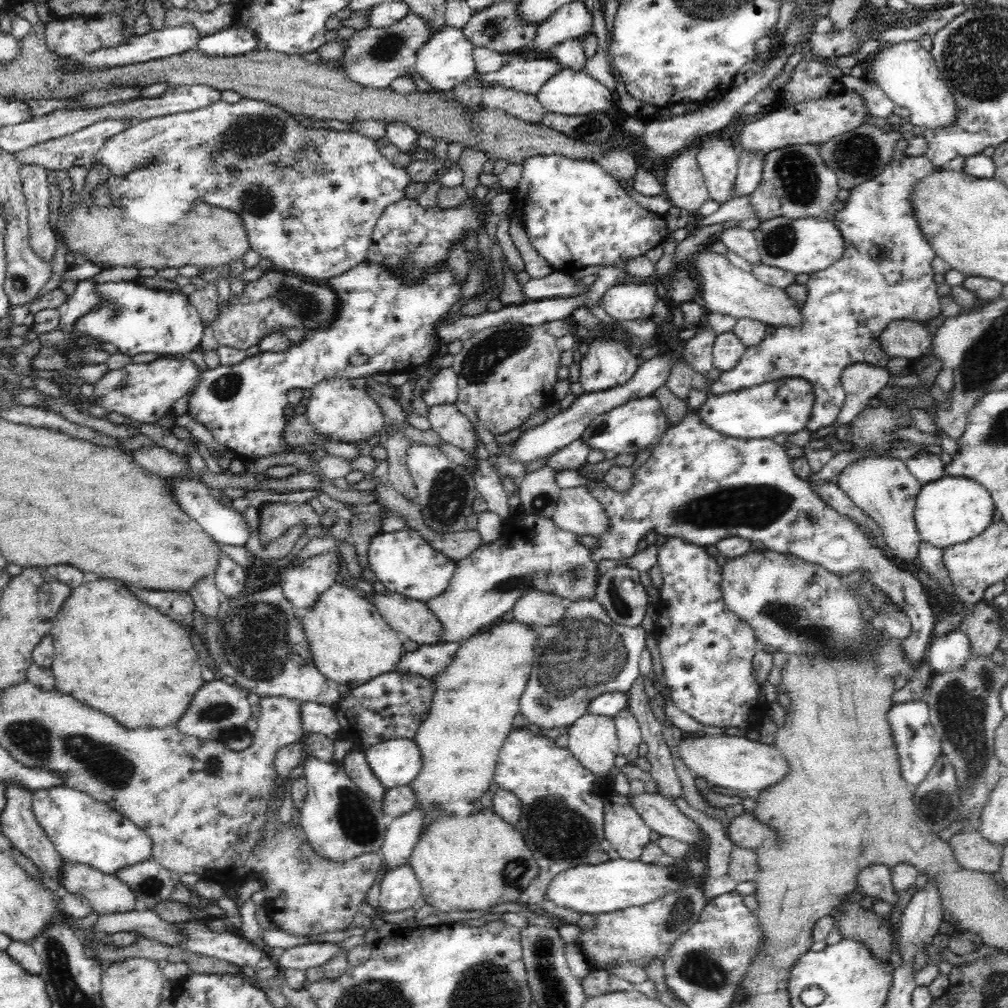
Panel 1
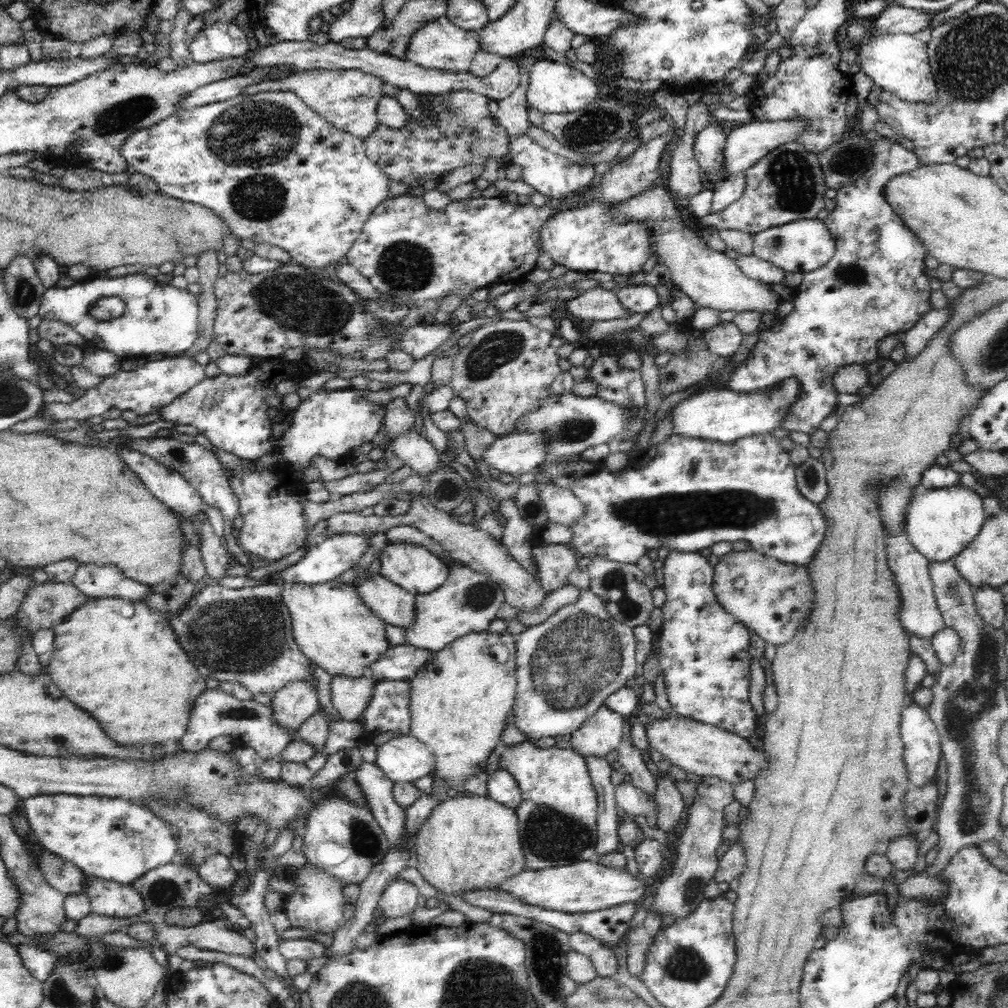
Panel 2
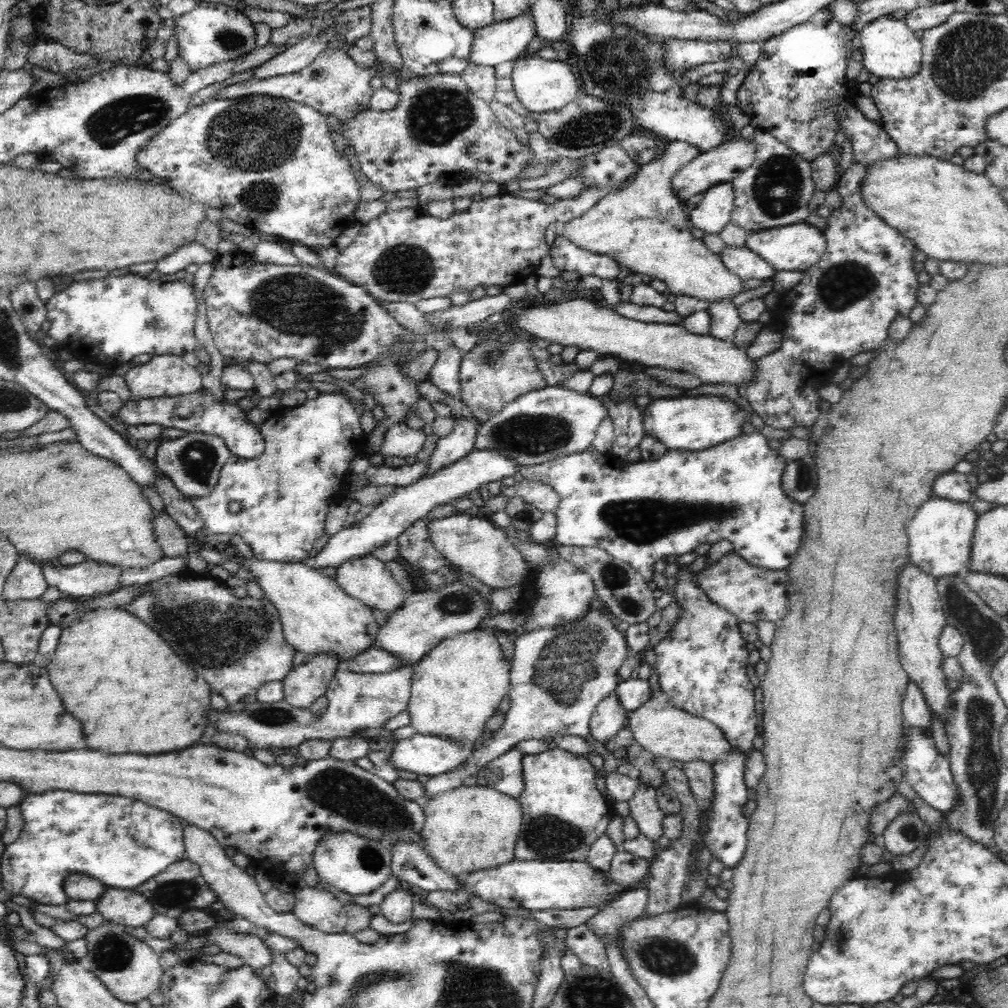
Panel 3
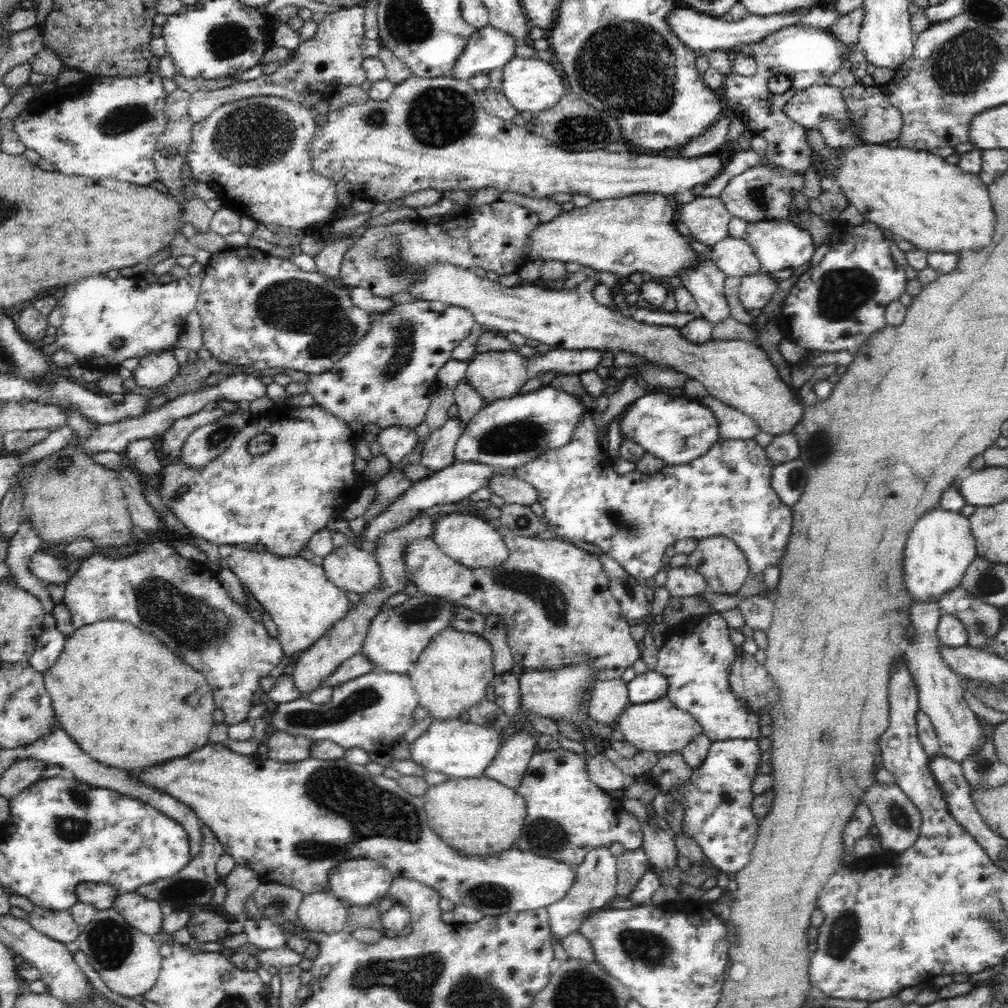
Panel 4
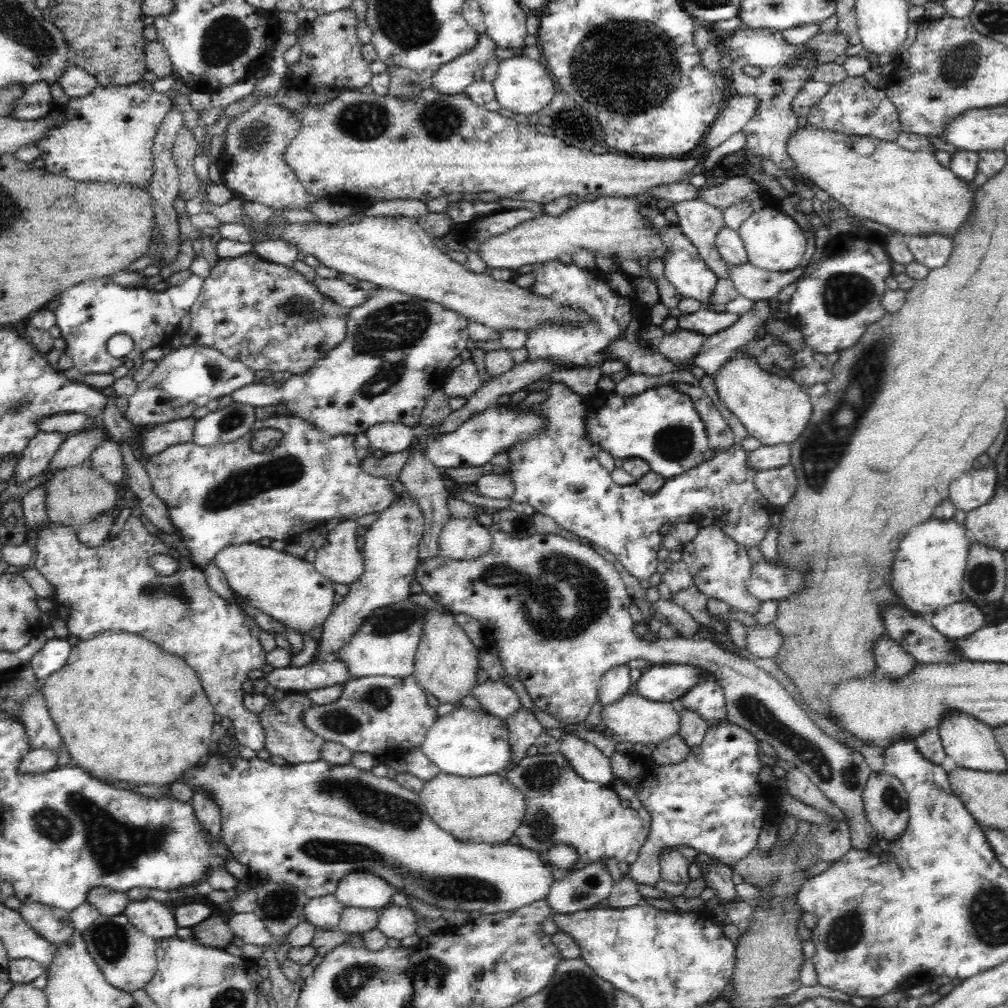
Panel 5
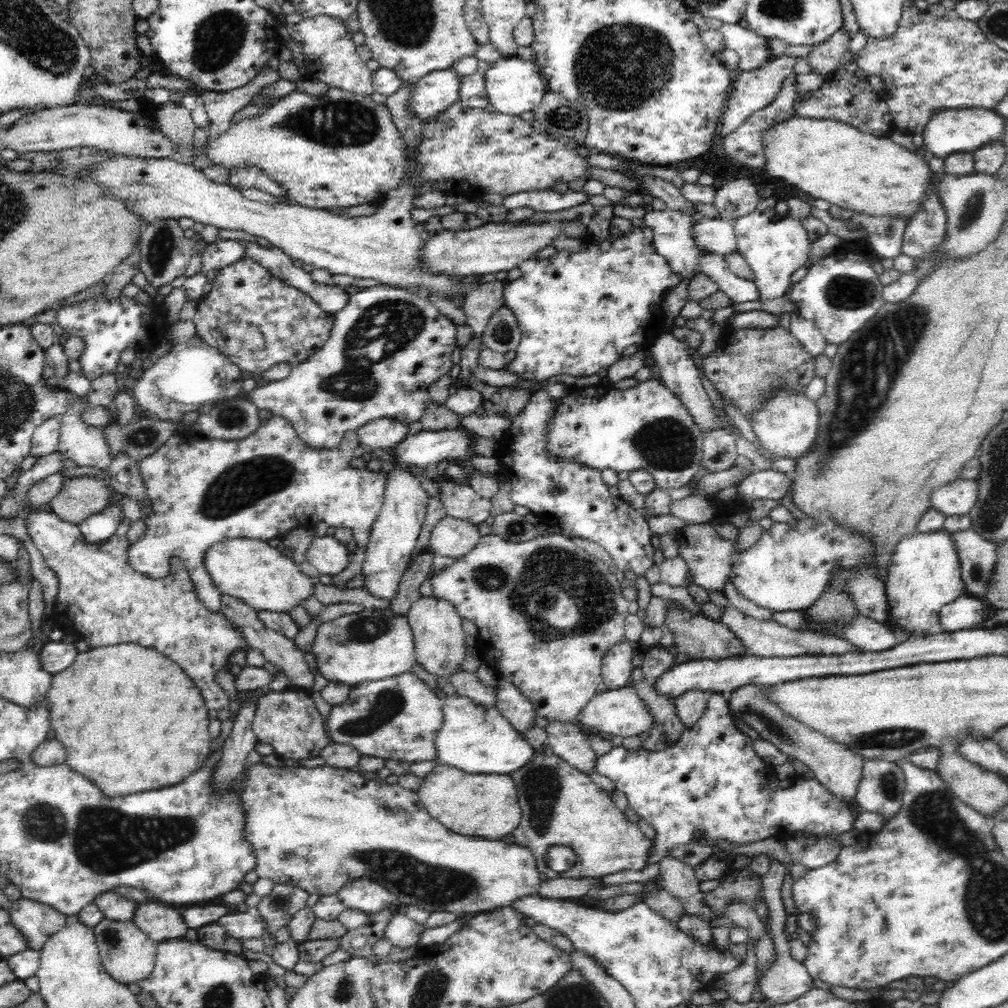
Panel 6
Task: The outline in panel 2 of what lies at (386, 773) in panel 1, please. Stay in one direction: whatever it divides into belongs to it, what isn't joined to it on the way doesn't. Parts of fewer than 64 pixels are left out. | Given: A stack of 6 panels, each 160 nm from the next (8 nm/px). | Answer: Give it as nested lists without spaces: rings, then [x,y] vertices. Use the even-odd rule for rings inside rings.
[[[400,735],[376,747],[375,763],[392,782],[413,782],[435,769],[435,754],[414,736]]]

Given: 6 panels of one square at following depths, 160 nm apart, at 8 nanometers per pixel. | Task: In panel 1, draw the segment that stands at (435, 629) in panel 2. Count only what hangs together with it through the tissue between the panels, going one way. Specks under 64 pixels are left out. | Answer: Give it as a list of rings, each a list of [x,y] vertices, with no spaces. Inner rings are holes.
[[[522,510],[518,515],[508,516],[503,521],[503,533],[494,542],[483,543],[478,550],[456,562],[454,574],[446,590],[428,600],[428,609],[440,621],[440,642],[466,641],[478,634],[483,626],[493,626],[505,613],[512,610],[524,590],[542,590],[565,598],[568,602],[578,598],[595,598],[598,580],[598,563],[592,561],[592,553],[578,541],[573,532],[564,530],[551,517],[528,514]]]

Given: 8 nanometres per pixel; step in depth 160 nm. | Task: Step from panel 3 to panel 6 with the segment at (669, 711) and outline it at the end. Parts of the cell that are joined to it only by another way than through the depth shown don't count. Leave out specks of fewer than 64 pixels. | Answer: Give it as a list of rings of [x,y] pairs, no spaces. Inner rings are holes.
[[[632,684],[626,687],[620,687],[616,690],[607,690],[603,693],[593,695],[589,699],[588,704],[580,710],[580,714],[576,714],[578,725],[584,726],[584,730],[598,730],[598,732],[606,732],[612,736],[638,736],[642,732],[648,732],[654,726],[654,715],[650,714],[646,703],[642,701],[637,690]]]

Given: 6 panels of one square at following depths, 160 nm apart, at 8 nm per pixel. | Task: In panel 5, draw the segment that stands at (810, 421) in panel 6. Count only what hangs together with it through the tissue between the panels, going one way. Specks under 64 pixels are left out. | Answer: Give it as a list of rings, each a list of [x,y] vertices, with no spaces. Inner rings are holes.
[[[734,352],[729,360],[718,368],[714,376],[718,398],[726,408],[738,417],[748,434],[757,438],[762,445],[790,445],[803,433],[812,418],[812,398],[804,387],[789,377],[781,378],[768,374],[753,358]]]

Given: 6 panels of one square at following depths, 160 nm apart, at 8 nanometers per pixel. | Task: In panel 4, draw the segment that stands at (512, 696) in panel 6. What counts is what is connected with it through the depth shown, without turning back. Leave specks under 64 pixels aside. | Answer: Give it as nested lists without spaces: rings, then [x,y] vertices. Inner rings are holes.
[[[531,729],[517,731],[503,742],[493,761],[483,772],[484,776],[516,790],[534,754],[536,741],[537,735]]]

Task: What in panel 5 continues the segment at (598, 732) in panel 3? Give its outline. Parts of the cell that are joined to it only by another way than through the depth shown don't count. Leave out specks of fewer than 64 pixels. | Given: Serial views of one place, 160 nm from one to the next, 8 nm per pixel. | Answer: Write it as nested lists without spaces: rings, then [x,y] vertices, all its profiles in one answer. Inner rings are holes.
[[[628,664],[612,666],[612,670],[608,670],[602,676],[597,688],[597,700],[600,702],[600,706],[608,706],[609,703],[622,698],[624,694],[633,691],[634,684],[630,679],[630,669]]]

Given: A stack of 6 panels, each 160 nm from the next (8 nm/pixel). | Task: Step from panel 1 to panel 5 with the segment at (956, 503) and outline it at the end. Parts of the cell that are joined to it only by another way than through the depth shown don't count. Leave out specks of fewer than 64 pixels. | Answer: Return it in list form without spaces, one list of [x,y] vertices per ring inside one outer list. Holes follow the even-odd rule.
[[[932,517],[911,528],[899,544],[892,564],[892,588],[896,591],[896,596],[900,597],[901,606],[913,612],[914,616],[929,619],[938,608],[964,600],[966,596],[961,588],[972,542],[965,525],[954,519],[940,520]]]

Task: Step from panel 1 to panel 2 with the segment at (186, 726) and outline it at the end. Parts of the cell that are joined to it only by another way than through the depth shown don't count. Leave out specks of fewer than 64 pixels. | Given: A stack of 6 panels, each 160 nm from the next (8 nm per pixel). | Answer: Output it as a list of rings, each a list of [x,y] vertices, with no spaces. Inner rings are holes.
[[[218,687],[217,689],[204,689],[195,700],[191,717],[184,733],[180,738],[182,747],[186,751],[200,751],[209,746],[210,740],[216,736],[232,736],[241,738],[256,750],[262,758],[274,758],[282,752],[288,744],[297,738],[297,730],[287,730],[275,722],[271,706],[258,703],[254,699],[239,700]]]

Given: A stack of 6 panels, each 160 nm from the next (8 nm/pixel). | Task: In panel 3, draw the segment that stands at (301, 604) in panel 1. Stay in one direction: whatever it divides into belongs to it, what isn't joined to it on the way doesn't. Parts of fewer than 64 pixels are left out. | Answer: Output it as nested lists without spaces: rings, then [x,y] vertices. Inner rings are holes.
[[[475,448],[458,462],[452,462],[451,466],[442,467],[435,474],[426,475],[409,486],[396,488],[390,496],[374,506],[365,518],[330,535],[327,544],[320,552],[312,554],[310,564],[314,570],[321,571],[322,568],[336,568],[340,566],[340,562],[346,562],[350,558],[371,554],[376,548],[400,536],[404,530],[412,526],[412,523],[426,517],[434,506],[447,505],[452,503],[452,500],[462,501],[462,496],[466,496],[472,490],[478,491],[478,486],[512,477],[519,468],[516,461],[508,460],[504,453]]]

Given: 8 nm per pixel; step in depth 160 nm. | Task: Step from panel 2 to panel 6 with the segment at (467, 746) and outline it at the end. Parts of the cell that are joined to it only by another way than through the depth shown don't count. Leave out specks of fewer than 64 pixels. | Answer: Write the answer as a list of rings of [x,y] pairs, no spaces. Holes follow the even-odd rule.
[[[423,597],[412,602],[407,613],[408,624],[412,627],[415,657],[426,672],[435,678],[448,678],[454,672],[463,670],[462,662],[466,658],[465,632],[463,619],[458,615],[456,607],[442,598]]]

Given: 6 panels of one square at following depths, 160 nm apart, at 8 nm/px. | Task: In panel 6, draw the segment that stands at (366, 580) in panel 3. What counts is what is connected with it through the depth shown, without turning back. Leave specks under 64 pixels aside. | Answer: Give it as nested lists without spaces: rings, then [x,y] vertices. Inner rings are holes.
[[[331,532],[323,537],[315,537],[306,551],[306,560],[322,574],[334,576],[350,562],[350,551]]]

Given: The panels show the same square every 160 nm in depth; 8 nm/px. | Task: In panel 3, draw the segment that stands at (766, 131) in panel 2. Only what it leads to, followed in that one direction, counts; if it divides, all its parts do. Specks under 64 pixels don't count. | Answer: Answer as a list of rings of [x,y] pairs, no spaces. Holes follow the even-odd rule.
[[[740,138],[740,140],[724,142],[716,148],[700,153],[672,176],[672,190],[676,197],[680,198],[681,201],[688,200],[695,194],[705,193],[712,186],[726,181],[730,182],[752,164],[753,159],[756,158],[756,144],[755,139]]]

